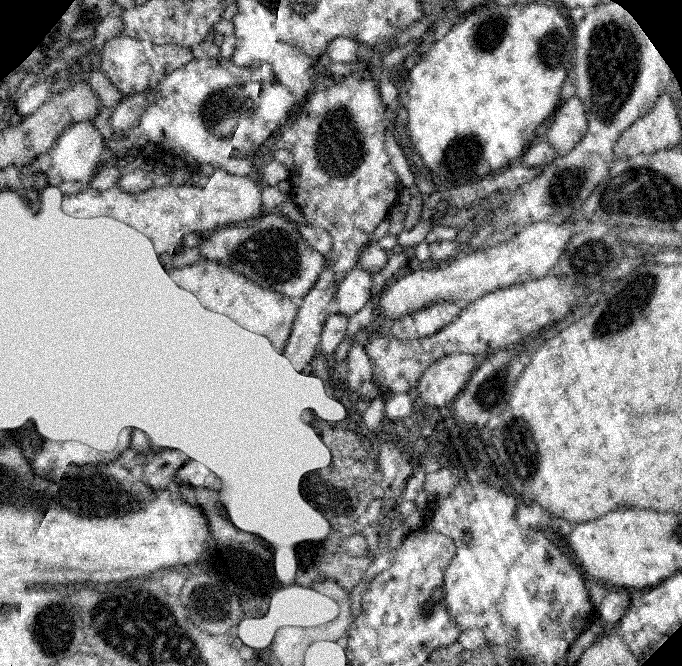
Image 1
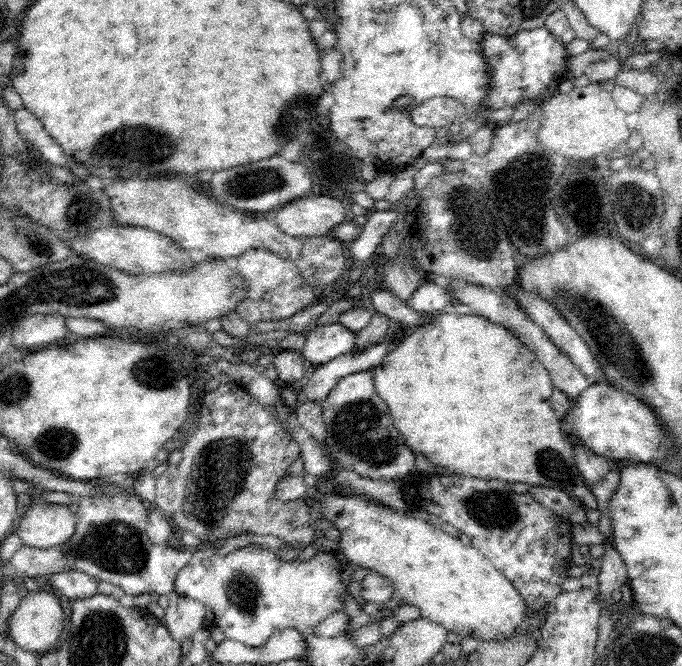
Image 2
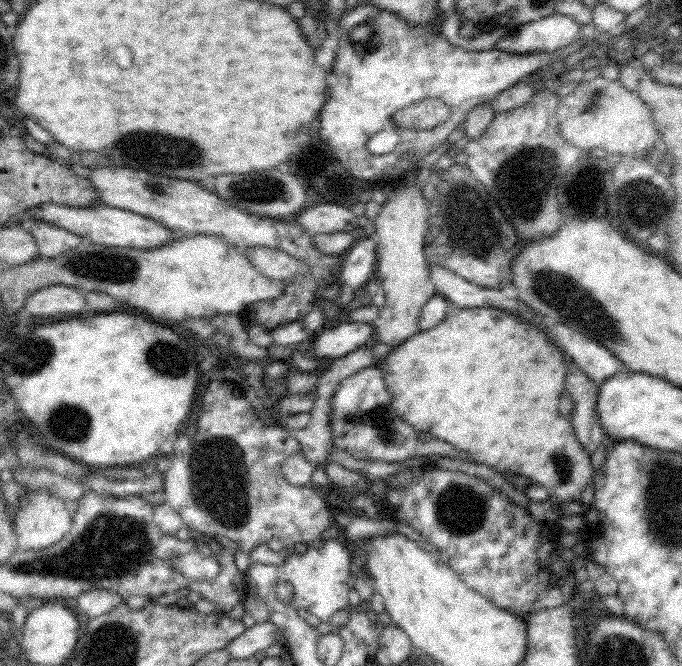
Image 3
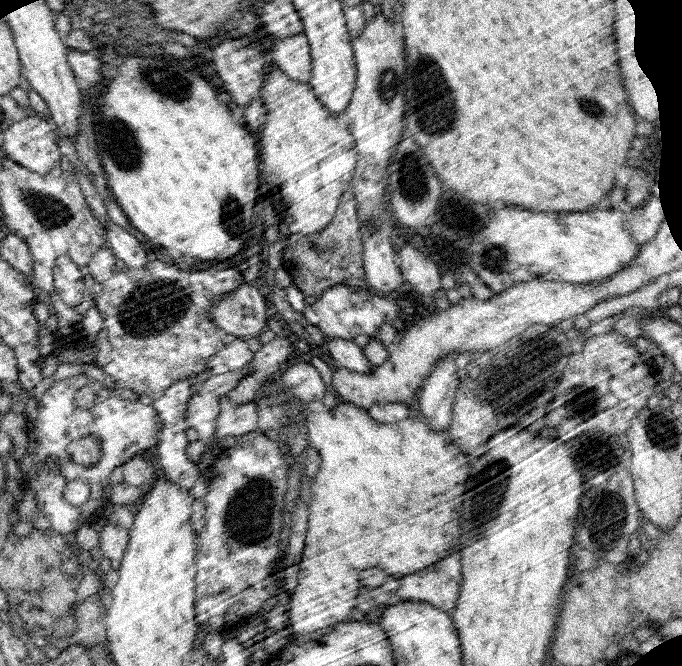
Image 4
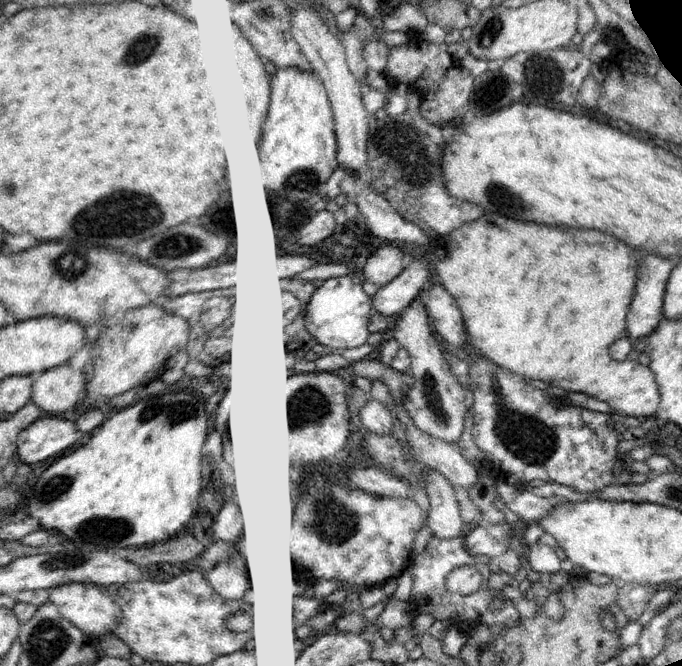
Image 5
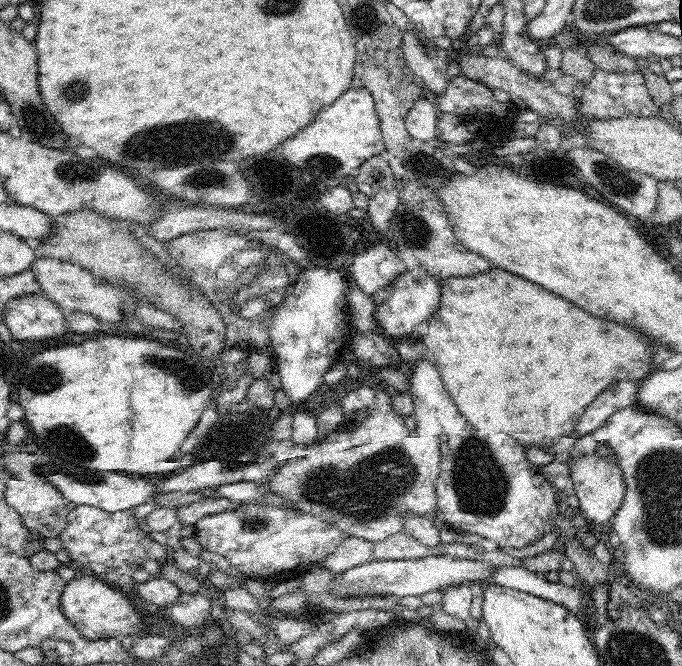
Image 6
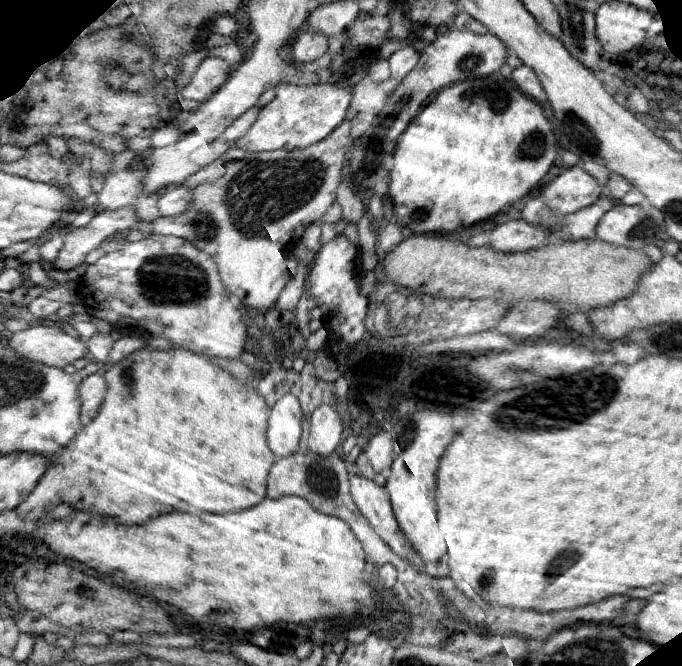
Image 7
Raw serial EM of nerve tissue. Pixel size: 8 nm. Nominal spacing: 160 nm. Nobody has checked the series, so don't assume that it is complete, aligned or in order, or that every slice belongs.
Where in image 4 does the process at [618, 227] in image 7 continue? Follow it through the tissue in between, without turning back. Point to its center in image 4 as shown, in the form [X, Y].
[278, 16]

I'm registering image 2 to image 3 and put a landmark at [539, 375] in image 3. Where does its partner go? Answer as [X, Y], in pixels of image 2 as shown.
[534, 385]

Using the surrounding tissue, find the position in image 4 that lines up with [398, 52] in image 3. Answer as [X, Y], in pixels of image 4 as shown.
[642, 240]

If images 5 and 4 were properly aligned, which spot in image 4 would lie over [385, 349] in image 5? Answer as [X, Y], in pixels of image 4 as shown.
[313, 361]

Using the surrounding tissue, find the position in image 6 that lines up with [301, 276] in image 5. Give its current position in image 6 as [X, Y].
[292, 248]

